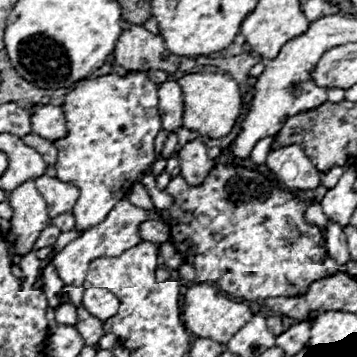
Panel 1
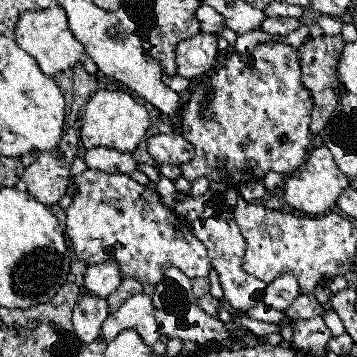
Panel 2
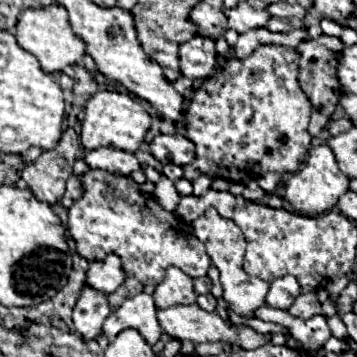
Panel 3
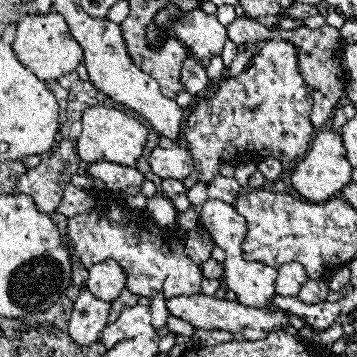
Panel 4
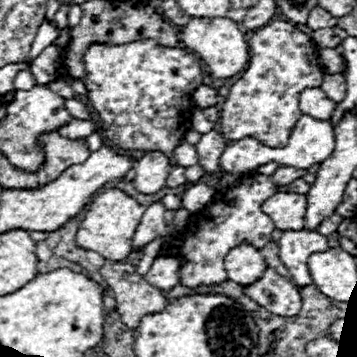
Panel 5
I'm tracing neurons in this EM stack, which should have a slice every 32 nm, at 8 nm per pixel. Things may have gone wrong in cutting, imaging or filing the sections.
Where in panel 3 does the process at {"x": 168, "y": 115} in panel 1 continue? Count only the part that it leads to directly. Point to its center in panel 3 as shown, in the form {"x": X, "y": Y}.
{"x": 117, "y": 162}

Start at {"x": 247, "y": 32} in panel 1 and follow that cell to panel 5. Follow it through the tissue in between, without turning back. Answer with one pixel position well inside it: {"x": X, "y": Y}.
{"x": 3, "y": 263}

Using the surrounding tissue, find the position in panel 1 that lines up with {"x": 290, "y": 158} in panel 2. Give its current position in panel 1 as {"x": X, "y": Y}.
{"x": 233, "y": 283}

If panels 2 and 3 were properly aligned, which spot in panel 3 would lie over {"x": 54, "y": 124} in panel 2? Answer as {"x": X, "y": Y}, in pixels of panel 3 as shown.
{"x": 54, "y": 124}

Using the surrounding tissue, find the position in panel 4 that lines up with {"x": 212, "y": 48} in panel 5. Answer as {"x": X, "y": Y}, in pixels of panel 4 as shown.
{"x": 318, "y": 164}

